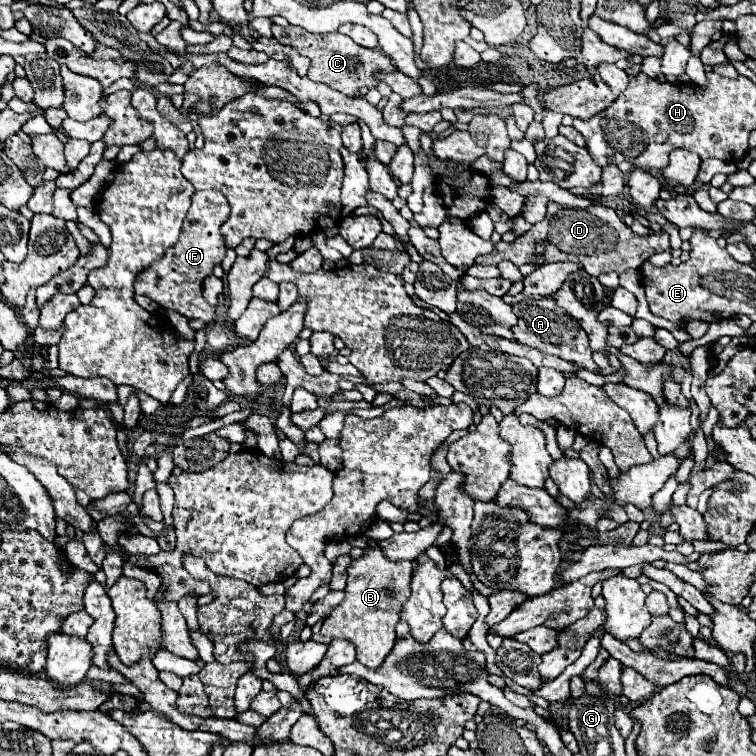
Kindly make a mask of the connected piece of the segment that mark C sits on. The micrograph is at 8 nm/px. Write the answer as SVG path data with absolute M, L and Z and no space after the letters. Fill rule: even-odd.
M273 24L273 36L281 42L287 44L291 48L295 48L299 54L307 56L311 60L311 72L307 72L307 78L313 82L323 82L327 86L331 86L333 90L343 92L345 96L357 96L359 90L365 88L377 88L377 84L381 82L379 78L375 78L377 72L393 72L395 64L389 56L385 56L379 50L369 50L363 48L359 44L355 44L349 36L339 34L339 32L331 32L327 36L323 34L311 34L303 28L295 28L295 26L277 26Z

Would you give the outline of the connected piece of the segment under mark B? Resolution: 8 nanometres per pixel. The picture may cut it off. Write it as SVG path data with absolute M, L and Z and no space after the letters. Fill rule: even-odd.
M369 546L361 558L351 562L347 574L345 600L323 622L321 634L353 642L357 648L357 662L365 664L367 668L379 668L397 640L395 626L401 620L403 602L411 594L409 584L413 576L413 564L411 560L391 562L377 546Z

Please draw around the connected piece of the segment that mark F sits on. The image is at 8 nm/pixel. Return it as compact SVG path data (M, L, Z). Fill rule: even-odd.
M215 190L195 192L191 208L183 224L185 236L179 236L179 242L166 251L162 260L151 264L147 270L143 270L141 280L137 280L135 284L135 292L147 294L147 296L153 294L153 300L157 304L161 304L163 308L177 310L185 318L199 318L205 324L213 322L215 308L203 300L201 288L203 288L203 280L213 272L215 264L221 264L221 260L225 258L227 246L223 242L219 228L227 220L227 216L229 216L229 204L221 192L215 192Z

